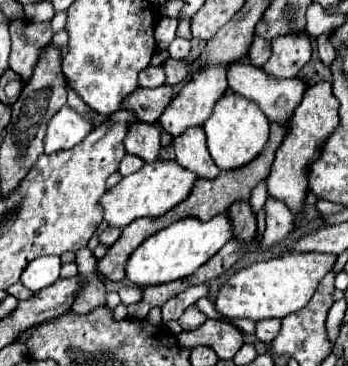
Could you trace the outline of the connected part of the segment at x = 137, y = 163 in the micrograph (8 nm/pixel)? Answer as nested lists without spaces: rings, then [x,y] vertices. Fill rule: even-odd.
[[[125,154],[125,158],[121,160],[121,166],[119,166],[119,174],[121,174],[121,176],[129,176],[129,174],[141,170],[143,164],[145,164],[143,158],[137,158],[137,156],[133,156],[133,154]]]

